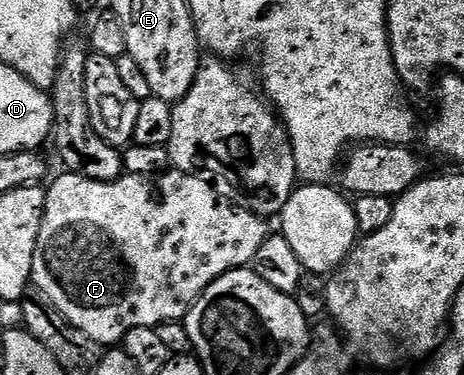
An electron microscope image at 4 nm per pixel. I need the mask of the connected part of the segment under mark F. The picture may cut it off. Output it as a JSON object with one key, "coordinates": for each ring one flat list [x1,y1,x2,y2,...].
{"coordinates":[[169,170,155,178,125,174,119,180,110,182,98,182,70,171,65,171,63,175,56,181,53,179,47,185,44,194,44,217,38,234,38,246,34,250,32,284,35,291,46,294,46,298,50,298,50,302,54,306,58,306,58,310,62,310,62,314,67,320,74,326,78,326,78,330,82,330,82,334,89,336,98,346,119,345,123,341,124,335,130,330,156,329,158,325,169,324,171,320,183,321,193,304,196,303,196,299,219,276,231,272,233,268,249,267,255,261,258,250,270,234,270,228,264,225,267,224,265,217,257,214,251,207,248,207,249,209,239,208,238,205,231,204,222,193,216,192,215,186,211,184,211,182,213,183,211,179,200,174]]}

